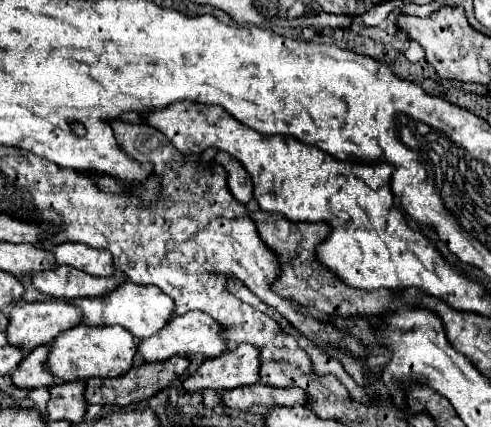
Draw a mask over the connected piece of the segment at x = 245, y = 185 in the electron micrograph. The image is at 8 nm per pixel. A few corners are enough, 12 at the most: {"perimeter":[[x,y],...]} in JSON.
{"perimeter":[[218,152],[214,160],[228,172],[230,194],[246,204],[252,178],[236,158]]}

